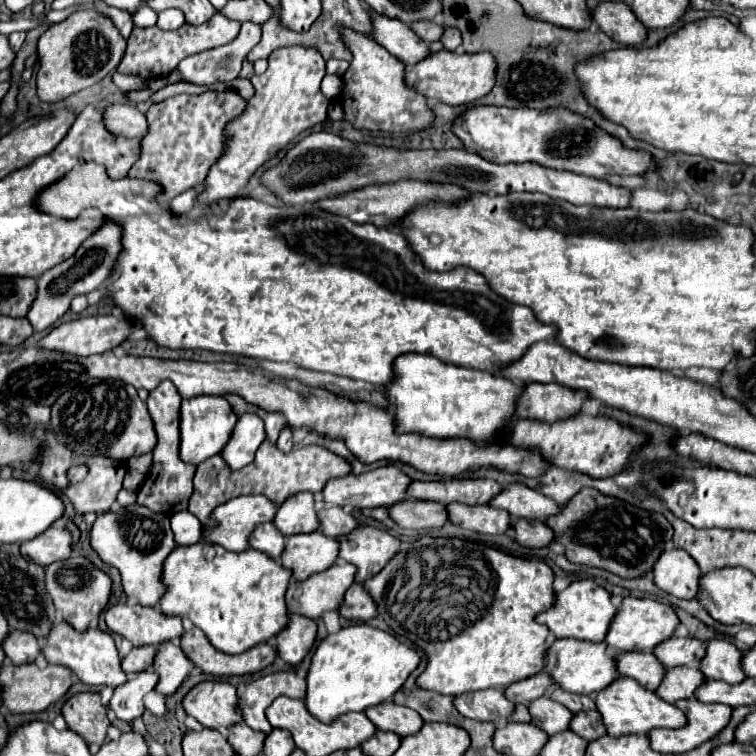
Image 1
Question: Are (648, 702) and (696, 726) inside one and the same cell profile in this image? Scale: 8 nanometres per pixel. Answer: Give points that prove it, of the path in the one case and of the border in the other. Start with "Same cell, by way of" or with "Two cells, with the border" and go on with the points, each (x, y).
Two cells, with the border (648, 735), (649, 731), (654, 731), (655, 729), (678, 729), (681, 727), (685, 727), (687, 722), (686, 715), (675, 704)

